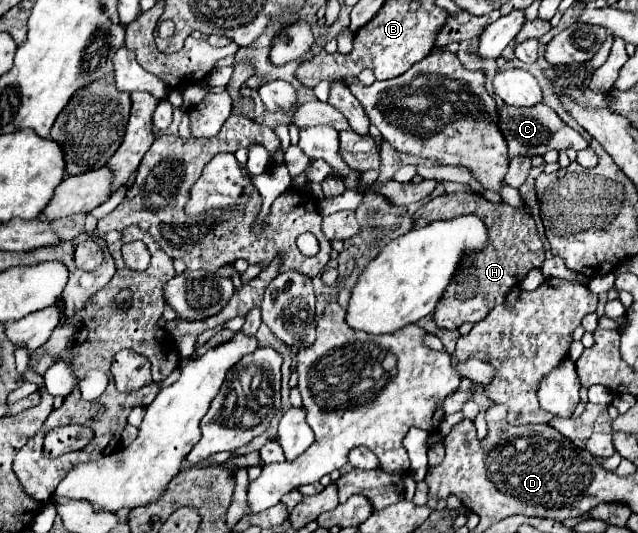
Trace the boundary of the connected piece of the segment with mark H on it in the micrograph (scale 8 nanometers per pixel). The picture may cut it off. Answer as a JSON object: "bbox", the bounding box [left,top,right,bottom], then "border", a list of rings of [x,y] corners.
{"bbox":[415,192,545,328],"border":[[[477,192],[441,194],[419,208],[415,226],[423,226],[439,218],[453,218],[459,214],[477,214],[479,218],[483,218],[483,222],[487,222],[493,250],[489,250],[487,246],[487,250],[475,254],[475,258],[467,260],[467,264],[463,264],[463,270],[459,270],[459,274],[455,276],[455,282],[451,282],[451,290],[447,290],[443,302],[439,302],[439,308],[435,308],[433,314],[433,320],[441,328],[459,328],[463,322],[473,324],[483,320],[497,304],[503,304],[507,292],[517,286],[531,268],[541,268],[545,260],[545,248],[541,238],[537,236],[535,220],[527,204],[513,208],[505,200],[491,202]]]}

